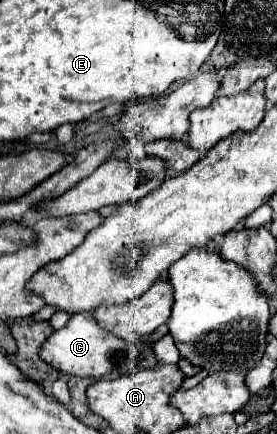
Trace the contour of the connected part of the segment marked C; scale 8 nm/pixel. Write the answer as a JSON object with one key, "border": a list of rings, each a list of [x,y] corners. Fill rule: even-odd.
{"border":[[[78,314],[72,316],[64,328],[48,336],[38,354],[44,362],[48,362],[54,370],[62,374],[80,378],[100,378],[120,366],[144,360],[144,356],[148,356],[150,352],[152,344],[146,344],[144,340],[138,344],[126,344],[126,340],[118,340],[116,336],[110,336],[110,332],[100,328],[100,324],[90,314]]]}

